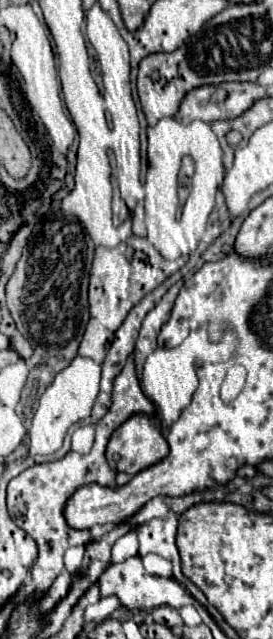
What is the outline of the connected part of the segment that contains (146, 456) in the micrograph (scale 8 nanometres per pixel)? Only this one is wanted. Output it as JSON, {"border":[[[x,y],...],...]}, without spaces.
{"border":[[[133,414],[131,418],[127,418],[111,436],[109,444],[107,444],[107,460],[109,466],[117,472],[129,472],[129,474],[137,474],[143,468],[159,462],[159,458],[167,456],[167,440],[161,434],[159,424],[155,424],[153,416],[147,414]]]}

